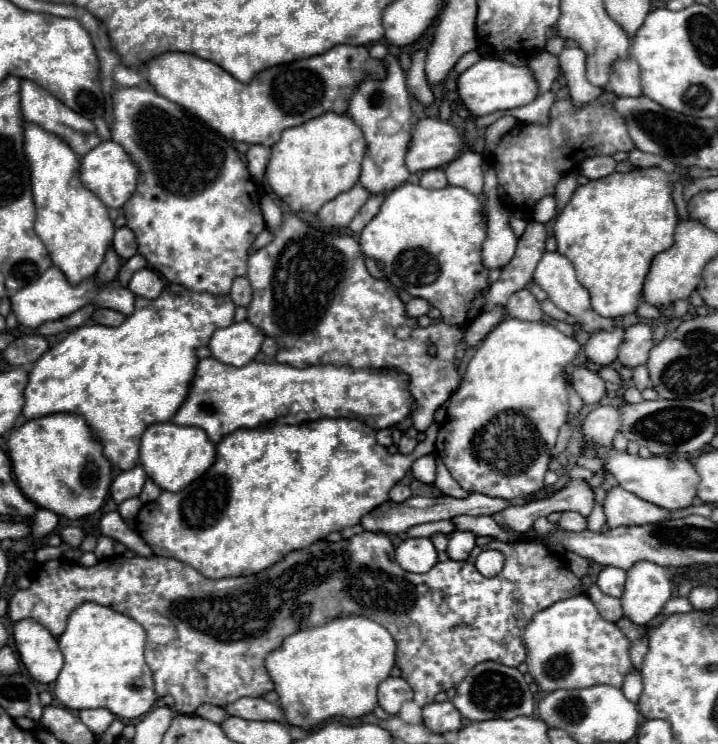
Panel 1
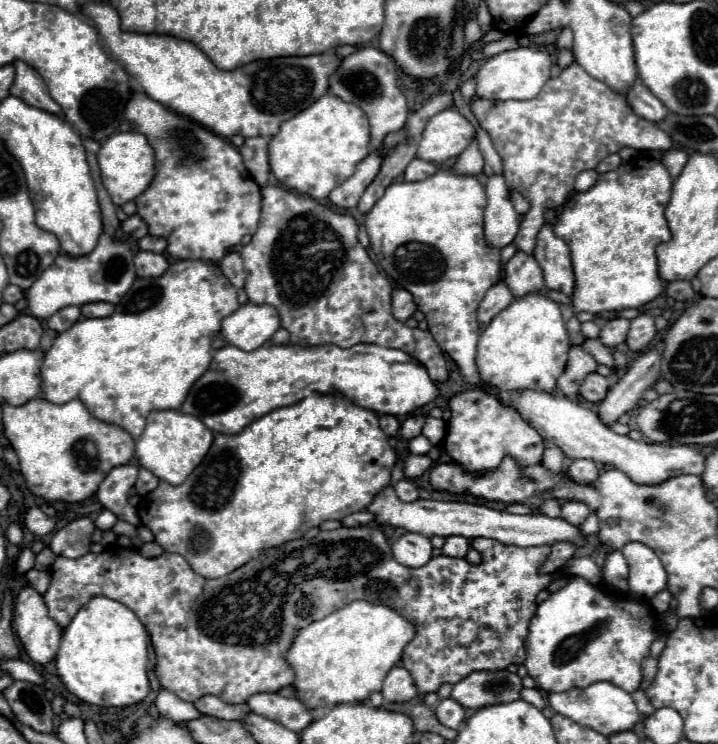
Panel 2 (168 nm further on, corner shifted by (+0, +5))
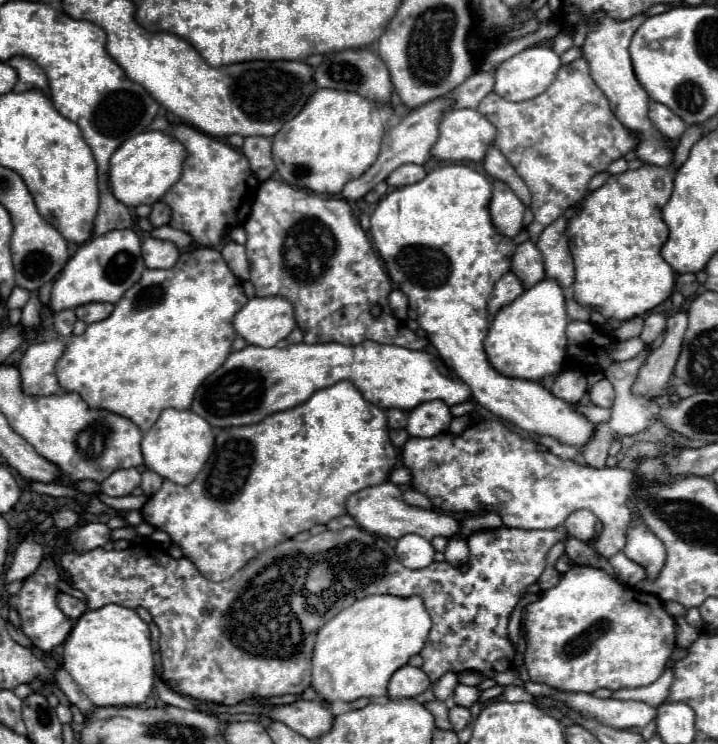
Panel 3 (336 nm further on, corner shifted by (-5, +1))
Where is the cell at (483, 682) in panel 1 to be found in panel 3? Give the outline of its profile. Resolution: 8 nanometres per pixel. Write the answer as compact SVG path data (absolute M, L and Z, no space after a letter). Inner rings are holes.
M459 683L453 693L453 703L461 705L461 707L471 707L479 699L479 695L481 695L479 687L469 687L469 685Z

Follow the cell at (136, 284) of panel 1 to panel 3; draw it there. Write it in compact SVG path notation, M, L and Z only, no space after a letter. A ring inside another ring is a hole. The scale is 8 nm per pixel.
M151 237L143 241L143 261L149 269L169 269L177 263L177 259L179 251L173 243Z

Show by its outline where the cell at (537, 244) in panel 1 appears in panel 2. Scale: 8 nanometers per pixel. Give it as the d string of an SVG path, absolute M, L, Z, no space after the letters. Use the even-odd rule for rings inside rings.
M576 61L562 69L558 77L548 79L548 83L542 87L542 91L528 101L492 101L492 99L480 99L476 97L472 101L472 113L478 119L480 127L490 135L498 155L504 161L504 179L510 189L520 191L528 203L530 211L524 215L520 223L520 231L514 239L514 245L524 251L532 253L536 245L536 235L540 227L544 225L544 211L546 209L558 209L566 203L570 193L574 191L574 177L584 169L594 169L604 157L610 153L618 153L622 147L632 147L638 151L666 151L674 143L656 127L656 123L646 121L630 109L624 95L612 93L612 89L592 79Z

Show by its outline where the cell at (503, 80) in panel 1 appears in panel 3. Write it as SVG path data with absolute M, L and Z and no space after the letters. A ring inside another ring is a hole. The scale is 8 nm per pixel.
M529 47L521 53L517 53L515 57L503 61L497 71L495 71L495 87L493 87L493 93L509 99L509 101L527 101L527 99L533 99L537 95L541 95L555 79L557 75L557 69L561 67L561 61L559 61L559 55L549 49L549 47Z

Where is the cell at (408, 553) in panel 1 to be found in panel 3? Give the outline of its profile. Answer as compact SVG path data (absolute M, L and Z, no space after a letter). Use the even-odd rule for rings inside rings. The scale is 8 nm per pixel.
M405 535L397 541L395 553L407 569L425 569L433 563L435 549L421 535Z

